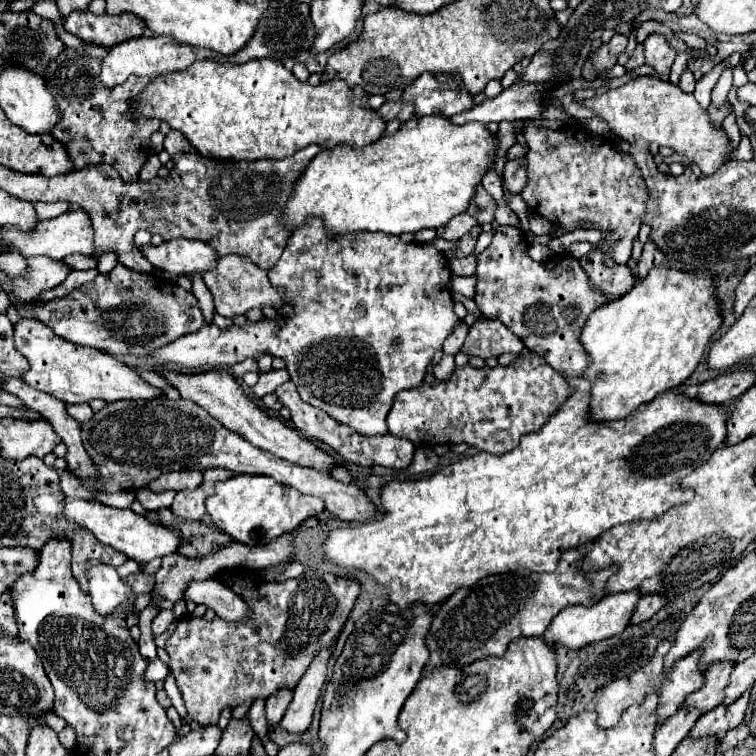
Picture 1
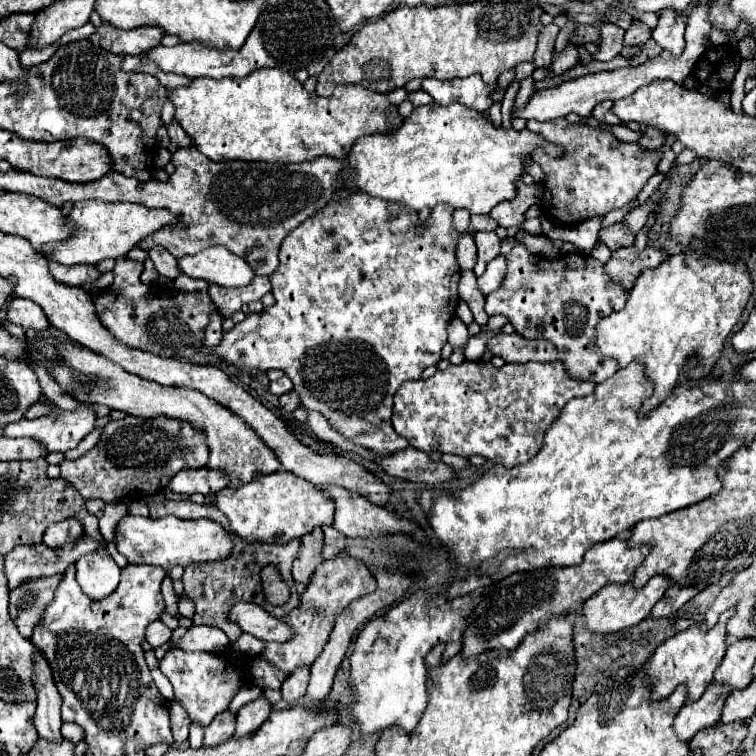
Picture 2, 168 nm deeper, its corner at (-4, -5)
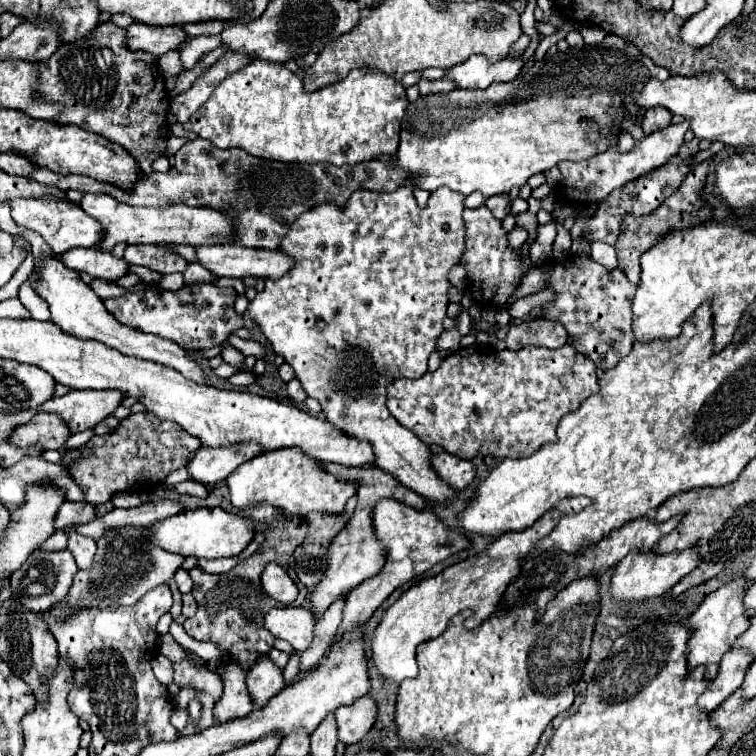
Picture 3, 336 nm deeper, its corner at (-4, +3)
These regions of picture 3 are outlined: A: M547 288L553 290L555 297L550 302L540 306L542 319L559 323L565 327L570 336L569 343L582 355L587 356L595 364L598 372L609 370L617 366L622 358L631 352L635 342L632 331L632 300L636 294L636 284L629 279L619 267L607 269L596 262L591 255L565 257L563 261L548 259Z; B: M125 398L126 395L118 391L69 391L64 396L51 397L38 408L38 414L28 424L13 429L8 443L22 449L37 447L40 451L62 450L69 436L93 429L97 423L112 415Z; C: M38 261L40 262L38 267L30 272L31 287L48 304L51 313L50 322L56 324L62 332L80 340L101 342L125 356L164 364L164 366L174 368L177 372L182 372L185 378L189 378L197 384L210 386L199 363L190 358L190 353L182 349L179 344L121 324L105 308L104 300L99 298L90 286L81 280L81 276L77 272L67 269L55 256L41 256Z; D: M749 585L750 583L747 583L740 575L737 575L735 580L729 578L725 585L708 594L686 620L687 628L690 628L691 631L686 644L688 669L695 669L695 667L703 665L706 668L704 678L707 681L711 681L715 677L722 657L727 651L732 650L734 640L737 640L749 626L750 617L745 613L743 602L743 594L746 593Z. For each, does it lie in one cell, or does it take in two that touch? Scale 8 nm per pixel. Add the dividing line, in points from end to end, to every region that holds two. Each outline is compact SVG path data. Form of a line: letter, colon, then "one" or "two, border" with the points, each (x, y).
A: one
B: two, border (38, 414), (55, 414), (72, 434)
C: one
D: one

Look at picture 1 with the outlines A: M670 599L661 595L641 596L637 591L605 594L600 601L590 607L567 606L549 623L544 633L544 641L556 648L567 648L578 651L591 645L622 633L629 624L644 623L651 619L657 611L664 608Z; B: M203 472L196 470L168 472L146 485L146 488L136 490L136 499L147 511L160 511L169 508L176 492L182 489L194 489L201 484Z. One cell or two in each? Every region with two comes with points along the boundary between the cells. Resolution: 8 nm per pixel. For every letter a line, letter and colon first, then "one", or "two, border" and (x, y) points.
A: two, border (641, 596), (632, 610), (630, 623)
B: two, border (145, 488), (155, 492), (164, 490), (173, 490), (175, 492)

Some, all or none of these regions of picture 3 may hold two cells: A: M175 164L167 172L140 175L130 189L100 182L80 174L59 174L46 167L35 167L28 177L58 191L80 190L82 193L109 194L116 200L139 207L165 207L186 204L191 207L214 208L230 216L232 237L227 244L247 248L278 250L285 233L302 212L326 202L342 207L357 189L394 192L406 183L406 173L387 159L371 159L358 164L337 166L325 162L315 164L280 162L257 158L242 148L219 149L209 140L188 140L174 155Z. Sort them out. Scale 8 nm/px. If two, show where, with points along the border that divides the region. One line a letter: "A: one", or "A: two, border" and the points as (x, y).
A: one

